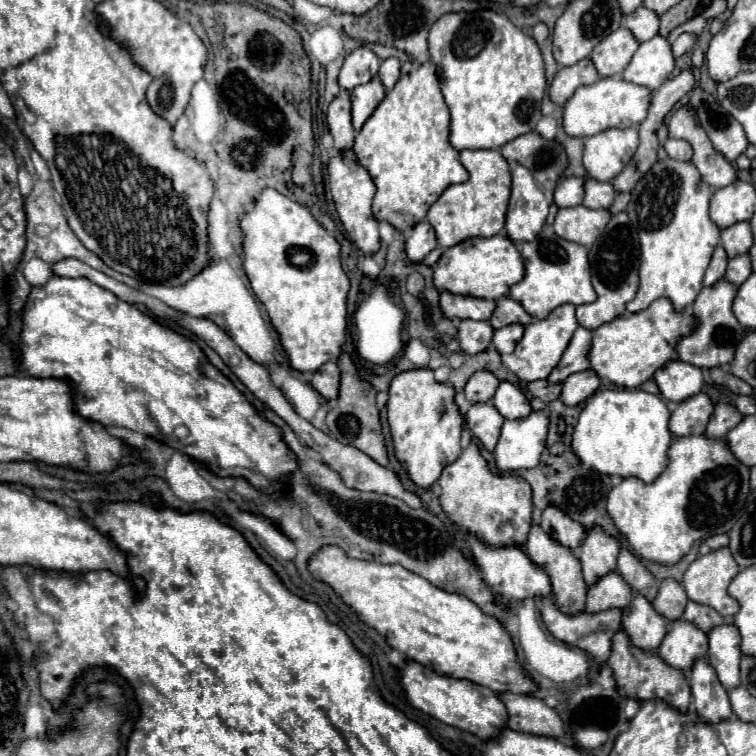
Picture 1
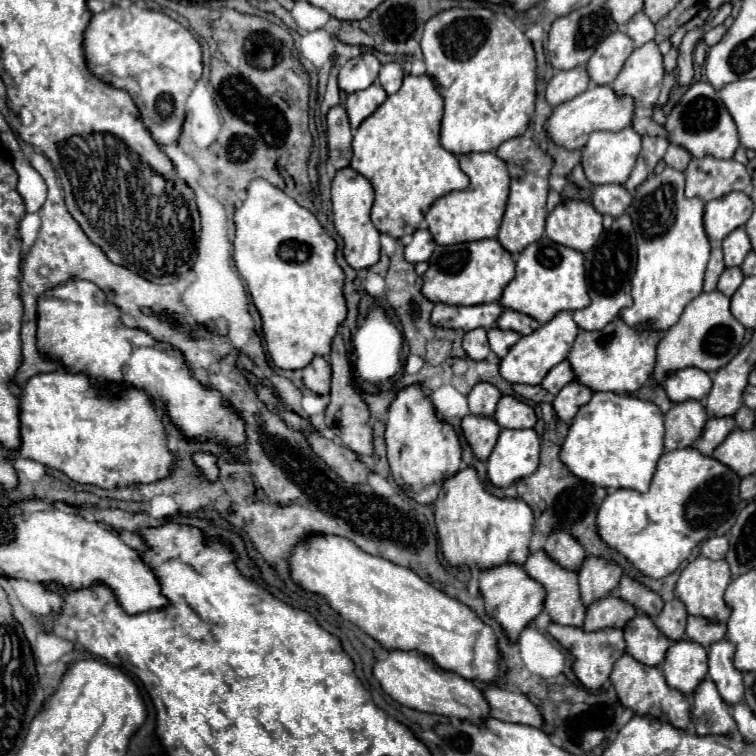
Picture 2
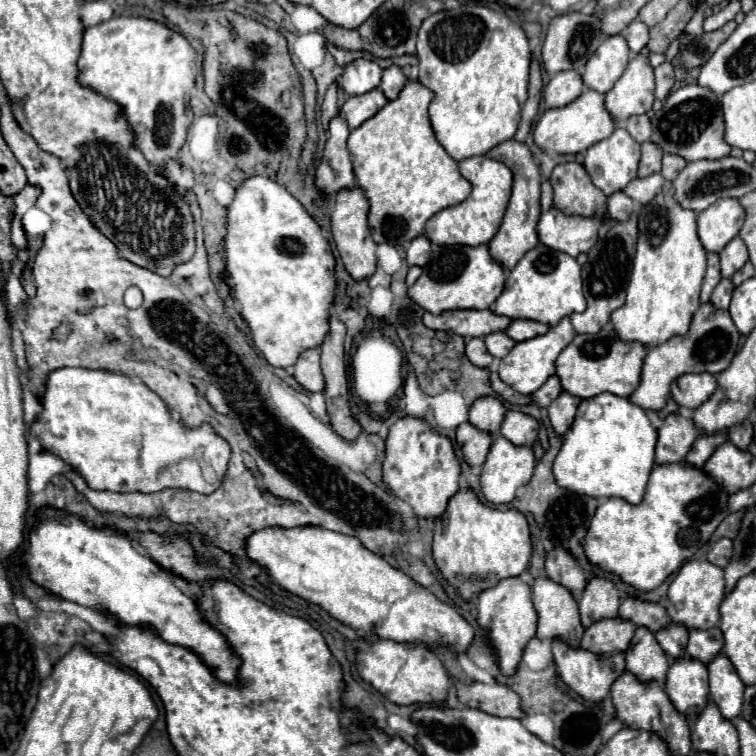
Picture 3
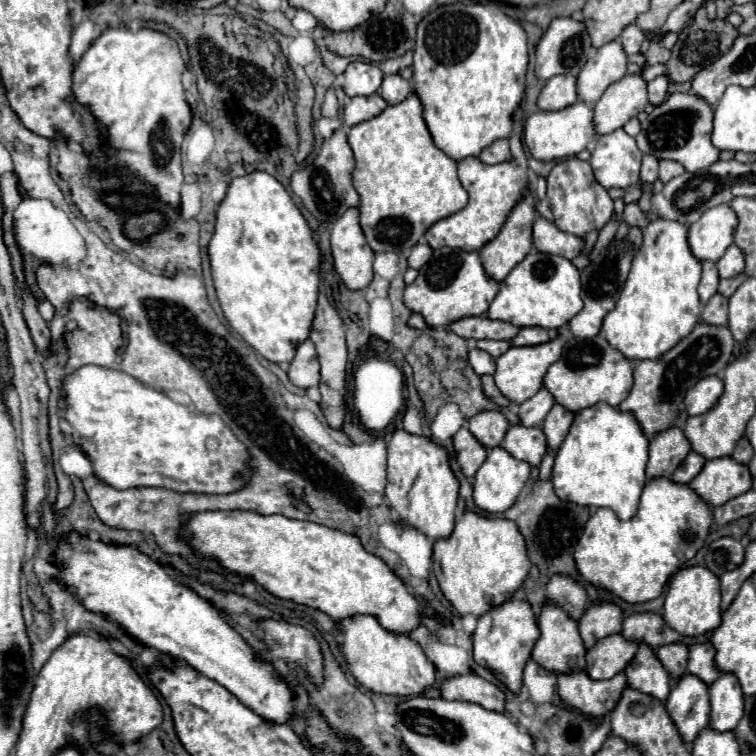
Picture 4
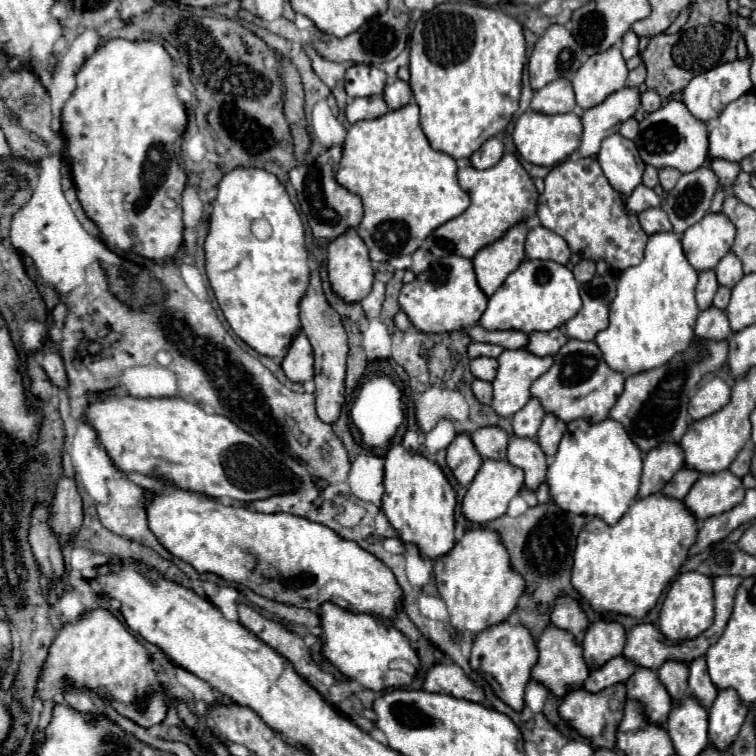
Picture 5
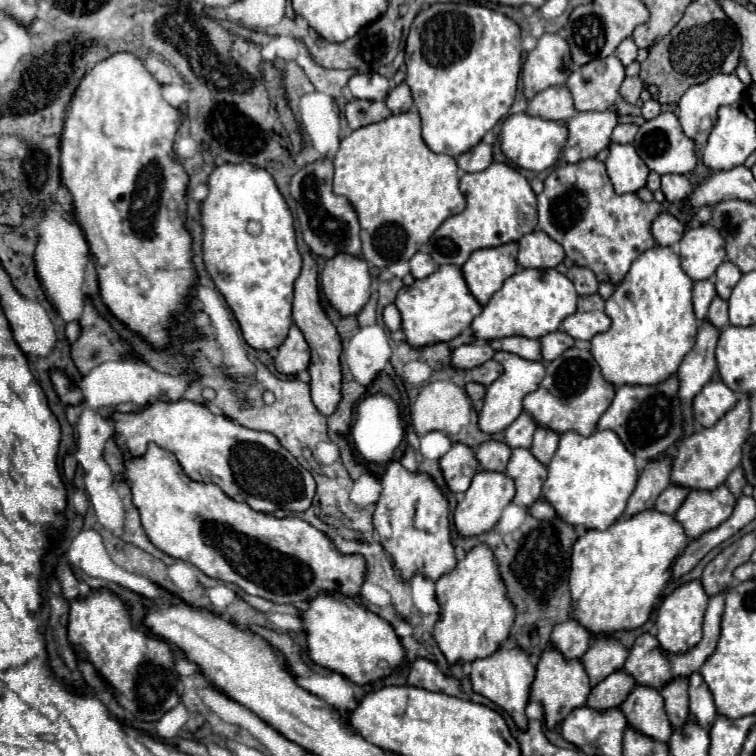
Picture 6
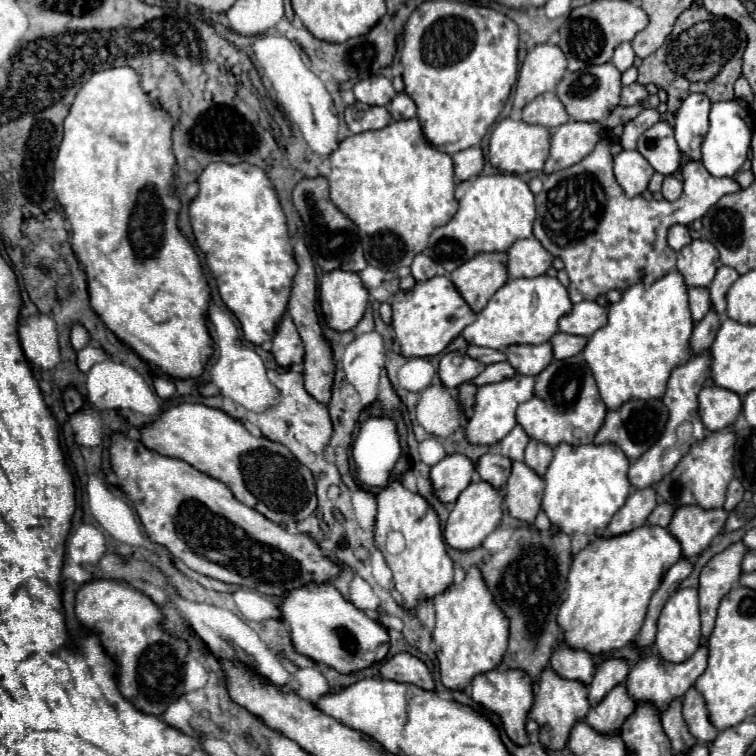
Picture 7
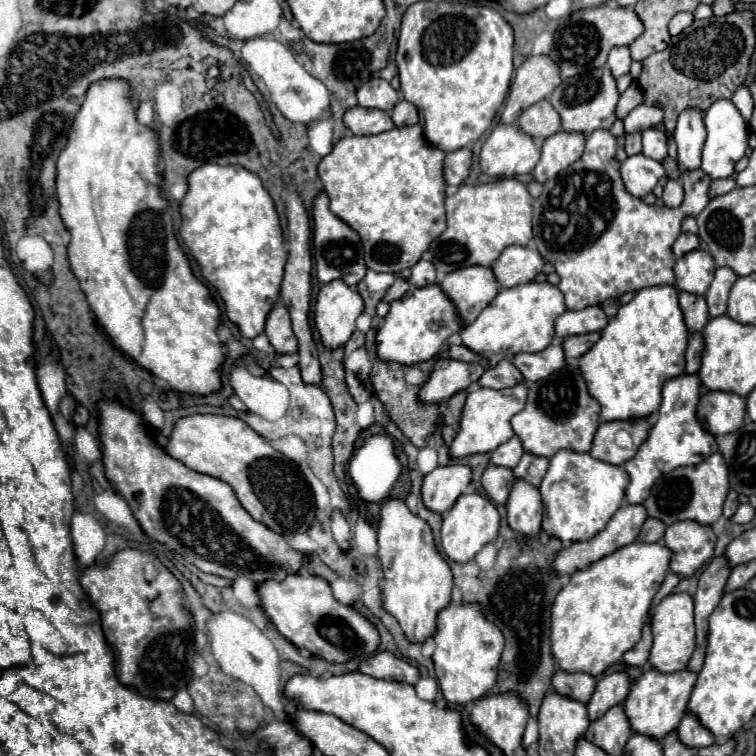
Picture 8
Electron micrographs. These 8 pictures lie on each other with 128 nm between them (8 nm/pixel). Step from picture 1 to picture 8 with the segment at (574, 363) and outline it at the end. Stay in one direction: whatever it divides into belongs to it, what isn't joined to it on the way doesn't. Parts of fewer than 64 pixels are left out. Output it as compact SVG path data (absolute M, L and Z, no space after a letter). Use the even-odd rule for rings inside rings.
M512 436L508 442L500 444L492 454L490 454L490 462L498 464L498 466L506 466L506 468L516 468L516 464L520 462L524 454L524 448L520 444L518 436Z

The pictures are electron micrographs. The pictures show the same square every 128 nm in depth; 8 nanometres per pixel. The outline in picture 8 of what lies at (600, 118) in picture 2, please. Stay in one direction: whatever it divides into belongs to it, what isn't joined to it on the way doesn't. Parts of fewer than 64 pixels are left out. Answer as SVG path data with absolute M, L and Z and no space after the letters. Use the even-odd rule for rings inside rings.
M498 124L480 152L482 172L496 178L530 174L538 160L540 142L514 124Z

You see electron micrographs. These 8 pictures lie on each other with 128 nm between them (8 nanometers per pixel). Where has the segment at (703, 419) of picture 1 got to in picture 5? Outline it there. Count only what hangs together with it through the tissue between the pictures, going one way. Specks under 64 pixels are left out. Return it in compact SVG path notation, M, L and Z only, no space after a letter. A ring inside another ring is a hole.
M658 444L646 454L642 484L638 496L662 492L664 484L684 466L684 450L680 444Z

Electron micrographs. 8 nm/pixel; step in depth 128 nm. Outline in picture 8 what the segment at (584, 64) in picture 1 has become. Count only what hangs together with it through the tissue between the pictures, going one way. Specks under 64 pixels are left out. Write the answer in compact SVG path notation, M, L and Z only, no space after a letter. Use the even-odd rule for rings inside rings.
M540 100L522 112L522 116L518 118L518 126L538 142L542 142L562 128L562 120L548 100Z

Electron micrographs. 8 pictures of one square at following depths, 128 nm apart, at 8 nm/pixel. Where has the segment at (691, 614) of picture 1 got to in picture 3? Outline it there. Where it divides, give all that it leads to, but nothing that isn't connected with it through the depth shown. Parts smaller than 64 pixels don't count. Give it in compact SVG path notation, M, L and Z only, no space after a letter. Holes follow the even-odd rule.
M710 628L710 630L690 630L690 640L686 646L686 652L690 656L696 656L708 664L716 652L720 652L724 646L724 636L720 628Z

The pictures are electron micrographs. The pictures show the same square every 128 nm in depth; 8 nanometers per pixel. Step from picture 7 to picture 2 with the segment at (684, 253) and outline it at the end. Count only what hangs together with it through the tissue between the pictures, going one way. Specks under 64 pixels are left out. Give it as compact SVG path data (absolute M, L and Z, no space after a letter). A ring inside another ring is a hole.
M730 192L720 200L704 206L704 228L710 240L726 238L734 228L744 226L754 212L754 204L746 192Z

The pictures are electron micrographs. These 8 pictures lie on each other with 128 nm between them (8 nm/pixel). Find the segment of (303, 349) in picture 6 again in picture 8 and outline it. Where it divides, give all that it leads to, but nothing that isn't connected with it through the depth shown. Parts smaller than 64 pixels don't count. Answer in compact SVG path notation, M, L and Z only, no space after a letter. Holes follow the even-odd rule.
M276 304L266 320L266 332L264 332L272 344L272 348L278 354L296 354L298 352L298 340L290 326L288 310L282 304Z

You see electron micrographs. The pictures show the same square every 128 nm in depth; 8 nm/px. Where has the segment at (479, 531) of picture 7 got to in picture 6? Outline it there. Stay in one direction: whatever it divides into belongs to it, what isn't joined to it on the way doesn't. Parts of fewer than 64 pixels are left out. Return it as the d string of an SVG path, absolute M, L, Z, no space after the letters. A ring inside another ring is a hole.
M488 470L476 472L462 502L458 502L458 506L454 510L454 524L456 524L458 532L462 536L476 536L476 534L482 534L482 532L488 532L490 528L494 528L496 522L500 520L502 508L512 502L514 494L516 494L514 480L506 472L488 472Z

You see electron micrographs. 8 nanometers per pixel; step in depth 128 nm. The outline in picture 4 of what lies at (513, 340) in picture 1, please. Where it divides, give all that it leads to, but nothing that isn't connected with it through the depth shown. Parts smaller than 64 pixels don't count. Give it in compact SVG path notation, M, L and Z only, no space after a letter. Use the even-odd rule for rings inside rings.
M478 340L476 346L478 346L480 350L486 350L492 358L498 358L498 356L502 356L512 344L510 344L508 340Z

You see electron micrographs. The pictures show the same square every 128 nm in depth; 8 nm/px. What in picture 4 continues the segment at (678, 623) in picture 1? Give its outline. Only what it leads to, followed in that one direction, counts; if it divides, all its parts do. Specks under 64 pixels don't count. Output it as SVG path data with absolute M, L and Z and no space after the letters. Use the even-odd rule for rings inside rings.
M690 672L680 676L680 680L672 686L670 696L666 698L666 710L682 738L692 742L696 732L708 726L708 684Z

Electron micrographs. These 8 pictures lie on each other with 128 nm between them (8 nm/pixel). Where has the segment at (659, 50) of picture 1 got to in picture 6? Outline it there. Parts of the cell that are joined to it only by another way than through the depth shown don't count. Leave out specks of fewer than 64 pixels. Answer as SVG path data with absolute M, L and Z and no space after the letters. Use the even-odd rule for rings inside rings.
M612 108L604 112L578 112L566 124L570 136L562 150L562 160L572 164L584 158L594 158L610 144L612 130L618 124L618 112Z

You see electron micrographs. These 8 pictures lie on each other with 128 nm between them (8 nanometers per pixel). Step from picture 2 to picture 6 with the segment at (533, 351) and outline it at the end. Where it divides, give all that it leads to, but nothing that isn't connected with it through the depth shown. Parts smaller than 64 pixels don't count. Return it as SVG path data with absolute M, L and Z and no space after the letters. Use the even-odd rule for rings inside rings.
M496 352L494 360L498 360L504 366L502 376L488 386L488 392L484 396L484 406L480 410L480 428L488 434L506 430L522 412L522 398L532 392L532 388L538 388L540 380L544 378L544 364L540 360L524 360L510 352Z

